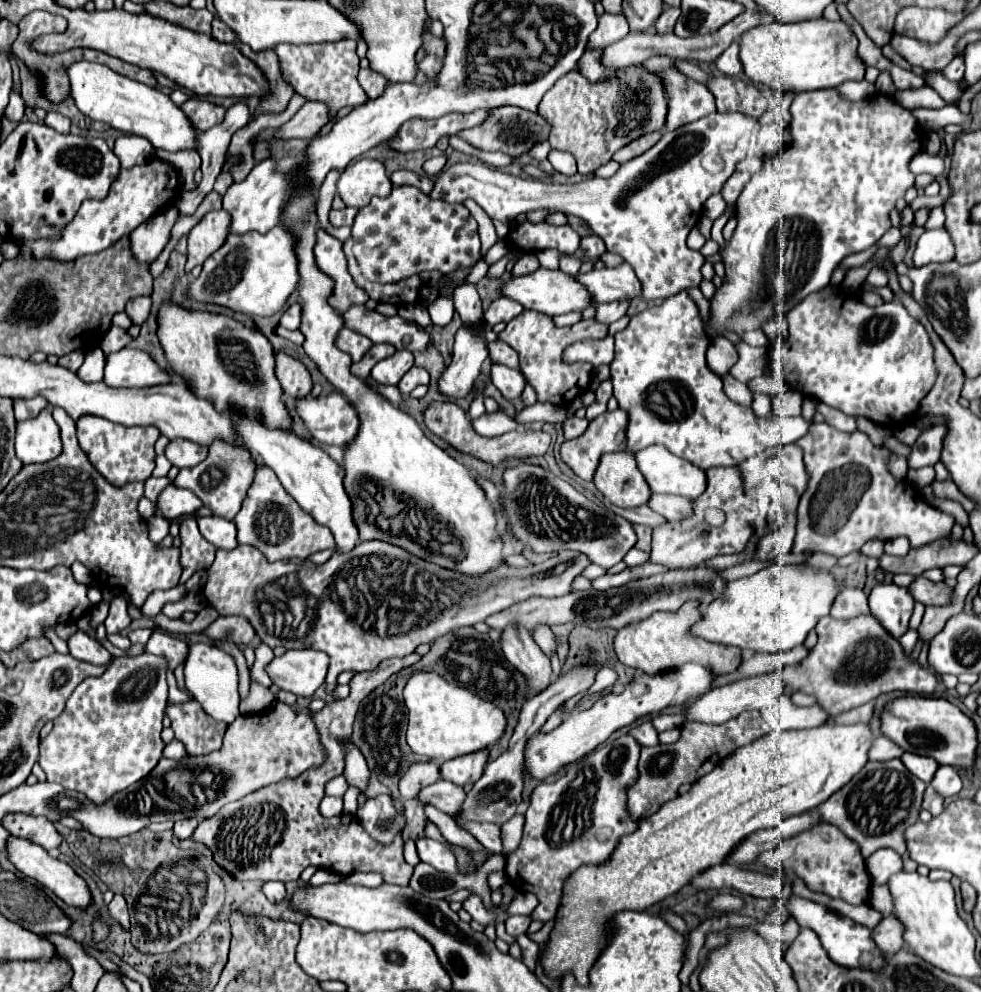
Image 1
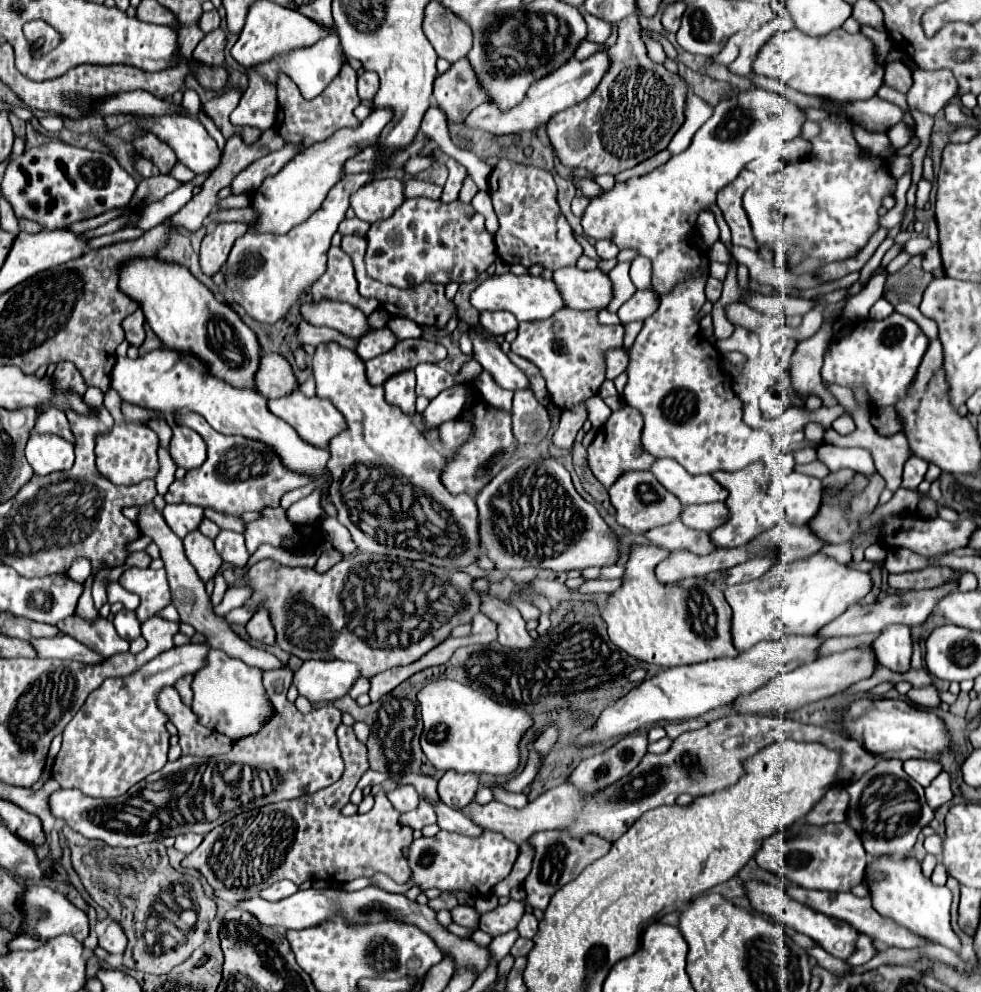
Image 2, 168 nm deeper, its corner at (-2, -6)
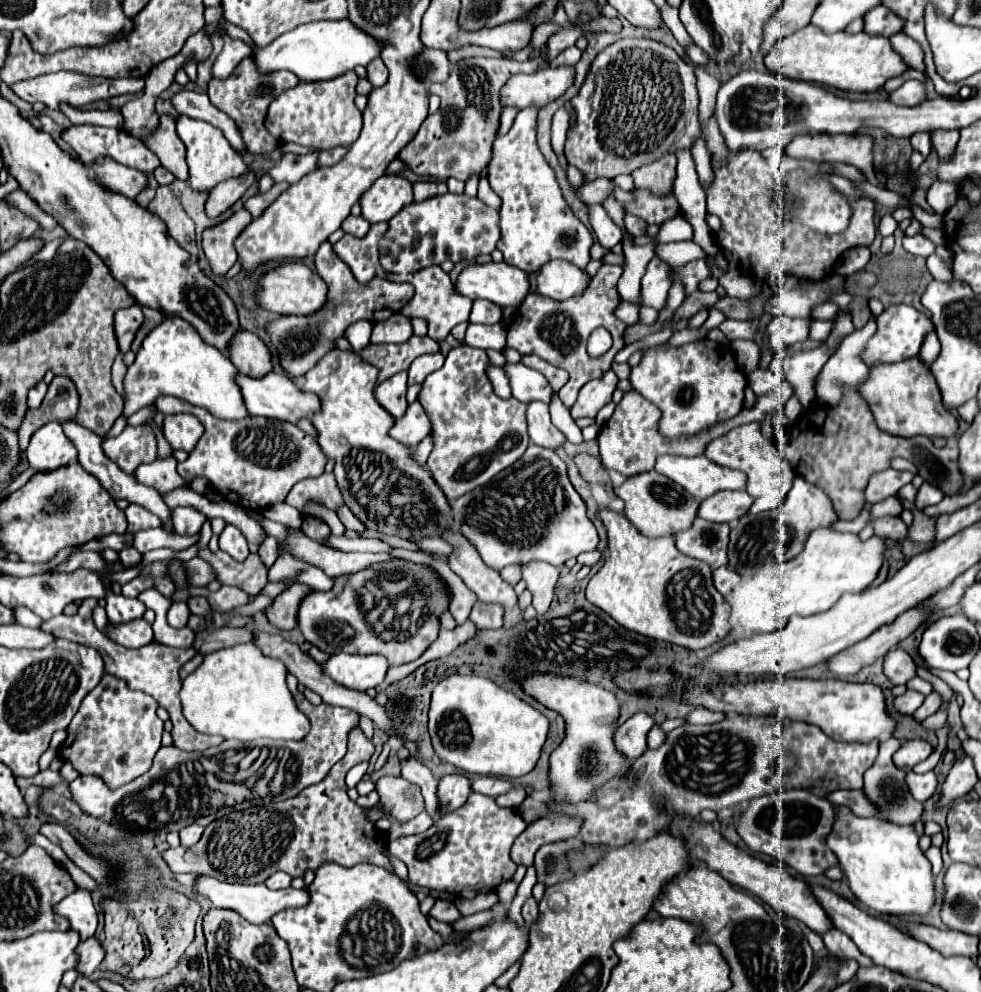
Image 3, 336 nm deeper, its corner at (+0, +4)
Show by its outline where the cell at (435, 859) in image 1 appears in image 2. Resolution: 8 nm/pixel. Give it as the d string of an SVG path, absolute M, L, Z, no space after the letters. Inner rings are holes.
M439 831L435 837L419 837L405 851L409 867L413 869L413 879L405 885L419 885L421 891L429 887L437 887L441 891L463 889L473 897L487 897L493 887L509 875L517 859L517 851L519 847L515 843L495 831L483 831L481 837L463 837L449 831Z

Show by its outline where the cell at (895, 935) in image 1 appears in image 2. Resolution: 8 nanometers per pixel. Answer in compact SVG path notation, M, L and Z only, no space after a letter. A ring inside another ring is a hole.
M861 933L861 935L859 935L859 941L857 941L857 949L855 949L855 953L849 957L849 965L863 965L863 963L867 963L869 959L873 959L875 955L877 955L875 941L873 941L869 935Z

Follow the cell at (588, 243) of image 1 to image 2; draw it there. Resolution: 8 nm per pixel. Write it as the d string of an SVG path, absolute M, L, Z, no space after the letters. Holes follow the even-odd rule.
M597 241L597 243L595 243L595 249L597 249L597 255L599 255L601 259L613 259L613 257L617 257L617 253L619 253L619 249L617 249L611 241Z

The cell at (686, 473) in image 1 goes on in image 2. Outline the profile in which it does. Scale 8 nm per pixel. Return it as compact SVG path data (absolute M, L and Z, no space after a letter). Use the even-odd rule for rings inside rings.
M661 457L649 471L683 505L713 503L727 497L727 491L717 481L713 481L711 475L689 475L675 459Z

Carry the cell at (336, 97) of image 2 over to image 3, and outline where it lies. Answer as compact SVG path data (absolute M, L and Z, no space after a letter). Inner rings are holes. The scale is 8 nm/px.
M349 71L333 81L299 83L287 93L281 93L269 105L269 115L265 121L267 131L279 143L297 143L303 147L317 147L319 151L337 145L351 145L357 141L363 125L363 113L355 107L357 81L355 71Z

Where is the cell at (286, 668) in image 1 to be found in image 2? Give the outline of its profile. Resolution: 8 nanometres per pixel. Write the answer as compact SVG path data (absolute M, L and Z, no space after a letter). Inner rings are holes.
M309 659L293 673L293 685L299 695L307 697L311 703L319 703L347 695L357 677L359 669L355 663Z

